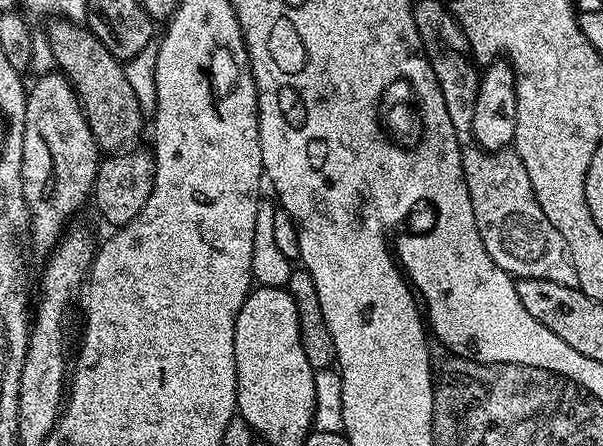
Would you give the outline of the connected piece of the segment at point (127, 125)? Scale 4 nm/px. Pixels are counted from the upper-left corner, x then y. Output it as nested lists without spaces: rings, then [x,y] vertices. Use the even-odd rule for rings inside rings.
[[[56,18],[45,32],[47,44],[51,46],[54,66],[71,82],[76,97],[85,115],[85,121],[100,152],[122,153],[132,150],[143,131],[145,112],[138,105],[137,96],[125,77],[124,64],[97,41],[97,37],[86,26],[78,22]]]

